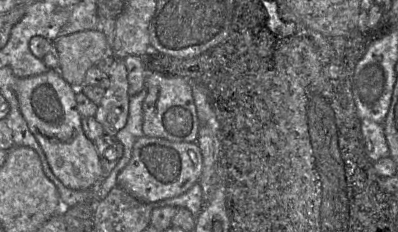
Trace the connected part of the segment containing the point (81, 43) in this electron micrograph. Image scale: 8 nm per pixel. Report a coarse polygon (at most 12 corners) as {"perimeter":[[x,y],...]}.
{"perimeter":[[101,31],[53,42],[59,73],[74,89],[109,55]]}

